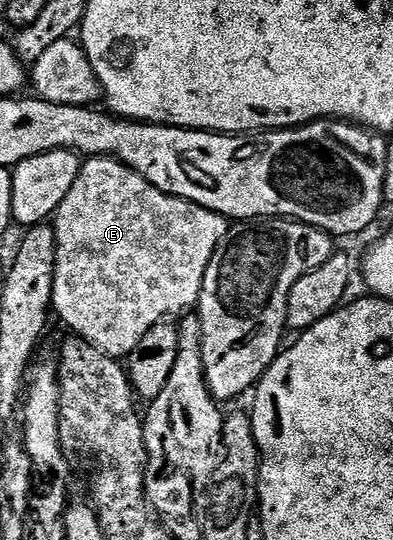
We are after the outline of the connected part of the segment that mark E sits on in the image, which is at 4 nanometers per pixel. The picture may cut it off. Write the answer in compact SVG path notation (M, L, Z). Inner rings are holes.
M106 156L88 157L80 165L79 174L73 180L73 188L69 188L65 200L61 200L59 209L53 215L53 225L55 227L55 279L51 304L54 313L59 313L60 320L71 329L68 331L72 335L85 339L89 344L93 344L93 348L116 360L126 359L133 352L133 348L141 344L141 336L145 336L149 328L175 316L171 314L182 315L190 311L198 303L205 268L209 268L209 260L213 252L229 229L228 219L222 218L217 212L209 208L201 208L189 200L181 200L177 196L169 196L161 192L156 186L149 184L149 180L142 178L136 170L127 167L124 162L118 162L117 159Z

